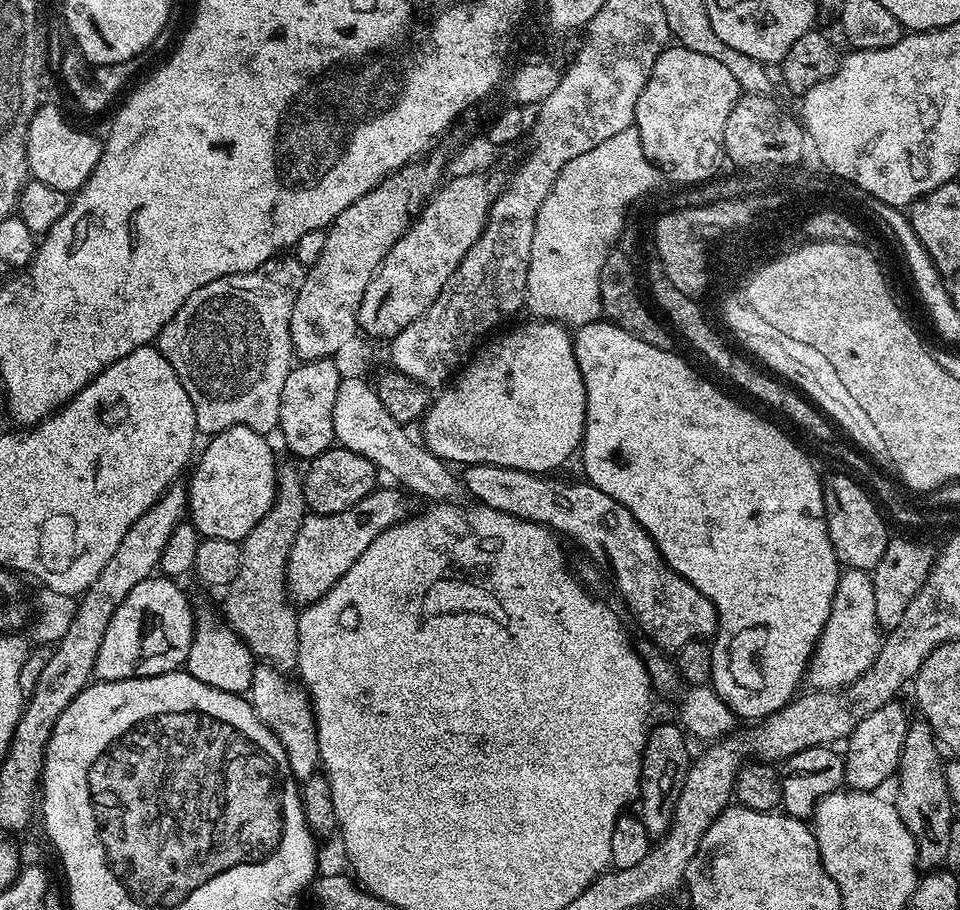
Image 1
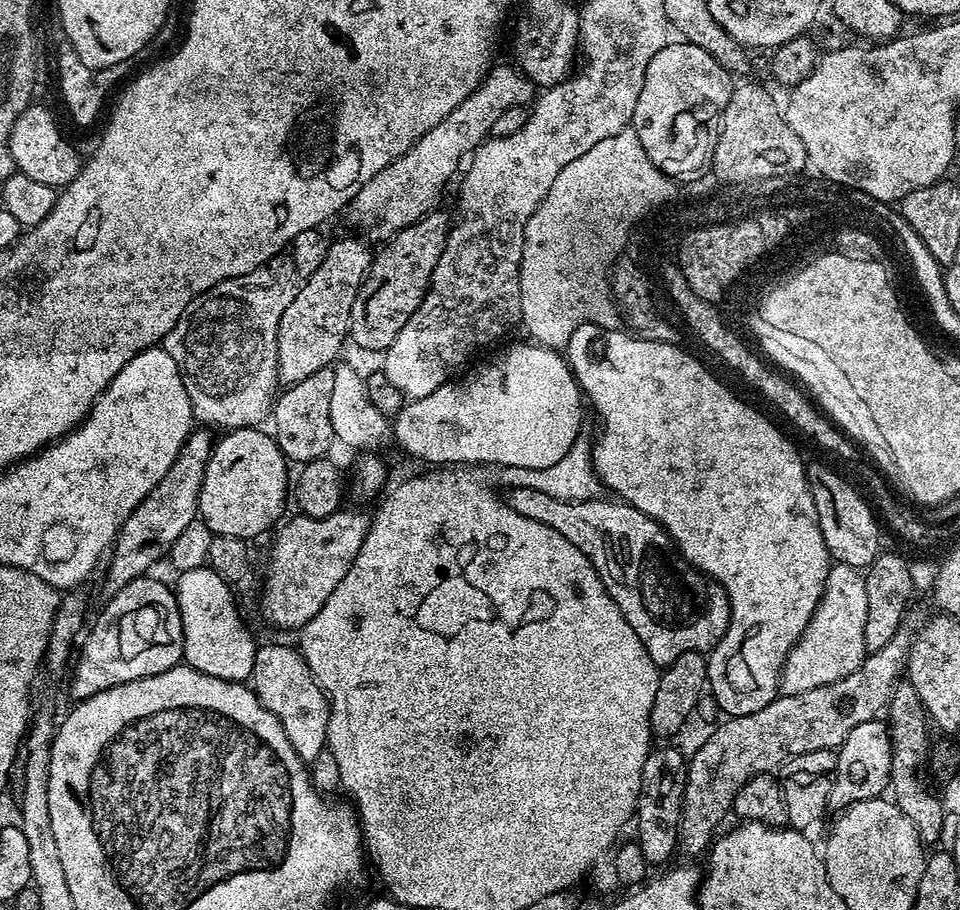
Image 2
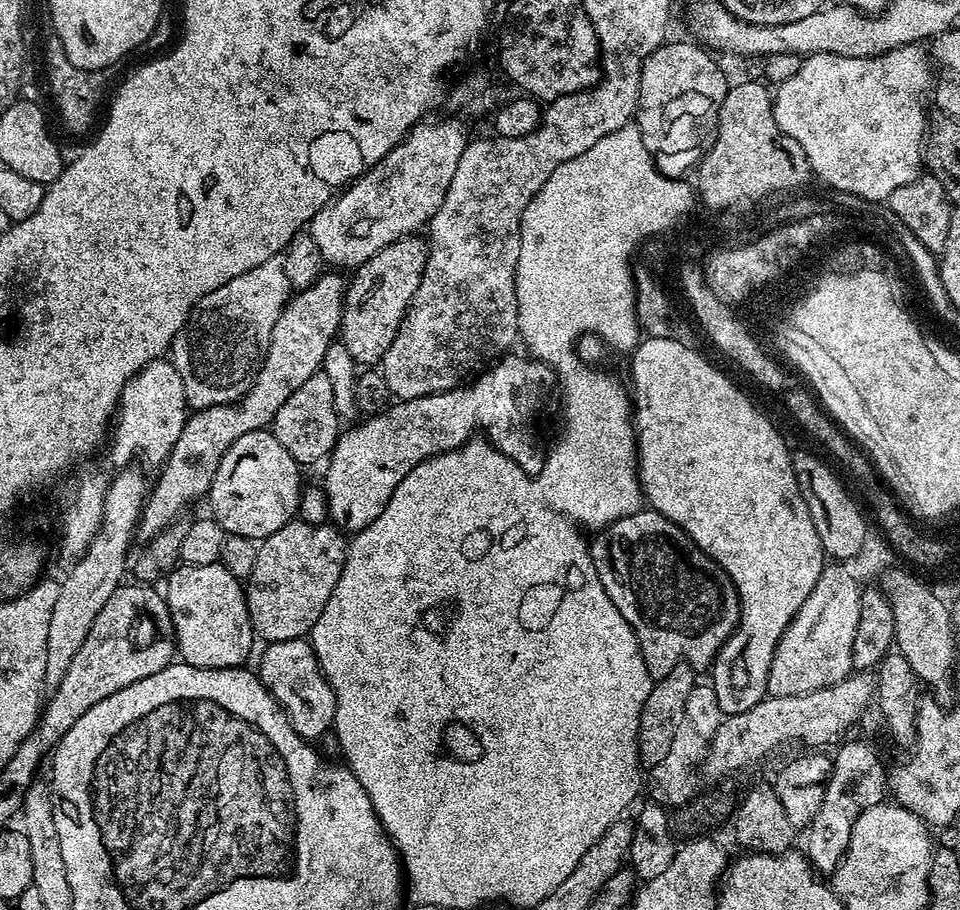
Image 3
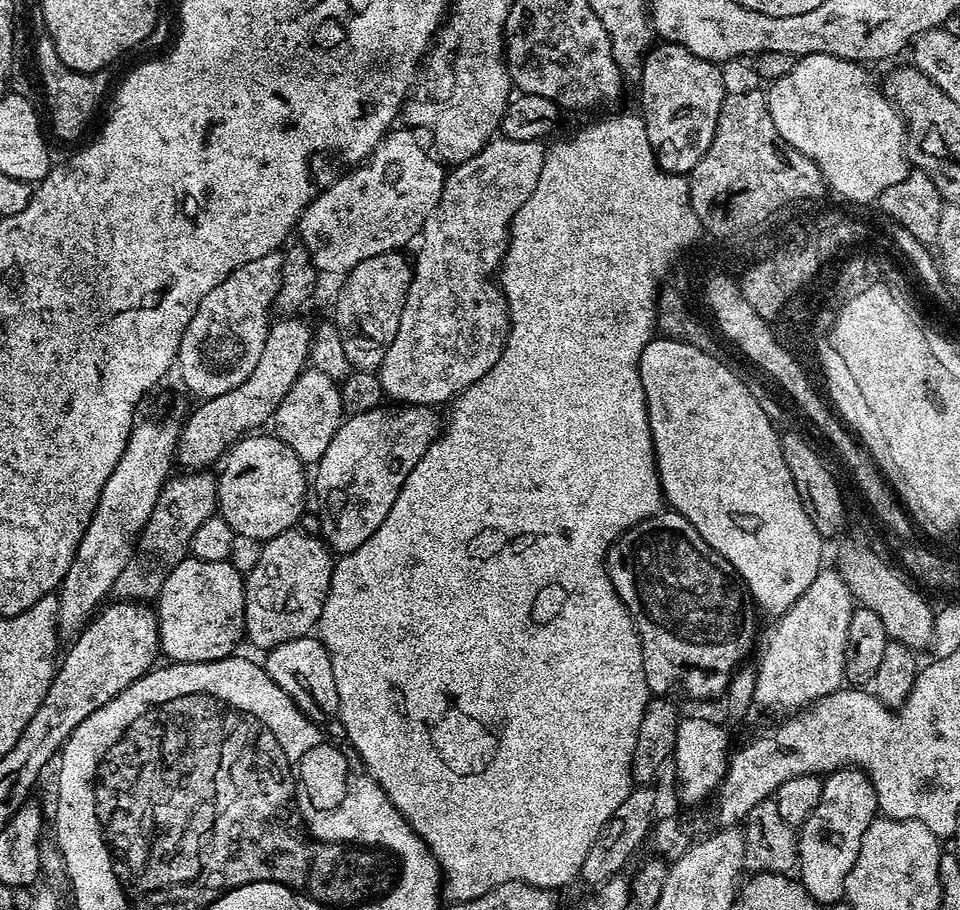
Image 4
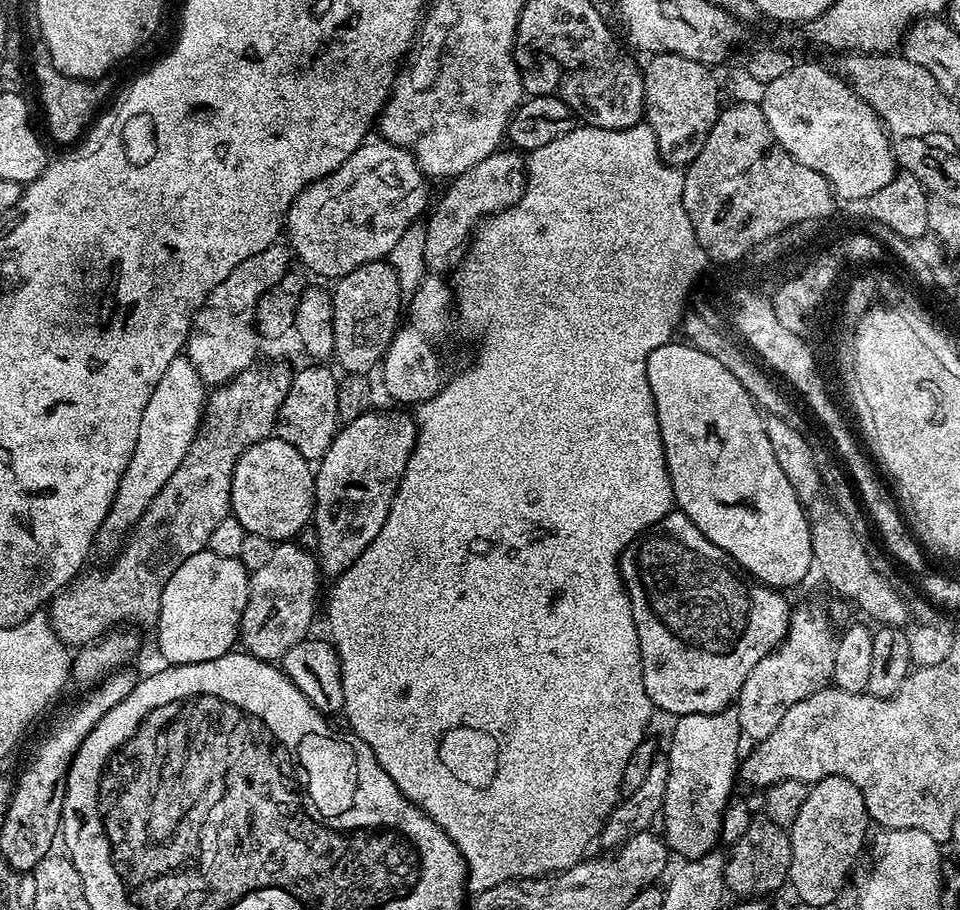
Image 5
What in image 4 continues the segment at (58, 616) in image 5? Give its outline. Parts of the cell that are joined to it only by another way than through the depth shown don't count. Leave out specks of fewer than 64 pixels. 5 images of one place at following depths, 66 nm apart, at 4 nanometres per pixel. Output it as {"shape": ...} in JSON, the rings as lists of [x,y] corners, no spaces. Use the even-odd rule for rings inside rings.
{"shape":[[[188,470],[179,476],[173,475],[164,483],[164,489],[160,492],[158,502],[146,522],[146,526],[140,532],[140,537],[136,540],[136,547],[132,549],[130,562],[126,562],[126,570],[118,574],[114,582],[112,592],[115,593],[121,601],[124,602],[152,602],[157,599],[166,582],[170,578],[170,570],[178,566],[178,562],[189,559],[194,530],[202,526],[211,516],[217,515],[218,501],[216,499],[217,477],[208,470]]]}

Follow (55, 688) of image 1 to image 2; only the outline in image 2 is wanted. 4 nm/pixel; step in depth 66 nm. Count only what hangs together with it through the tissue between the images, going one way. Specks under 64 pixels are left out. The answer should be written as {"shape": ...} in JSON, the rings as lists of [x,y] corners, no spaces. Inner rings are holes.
{"shape":[[[193,430],[185,438],[178,458],[174,458],[174,466],[166,470],[166,478],[162,478],[162,482],[158,482],[158,486],[154,486],[154,490],[150,490],[144,501],[124,520],[107,561],[108,573],[104,576],[103,593],[105,597],[113,596],[118,590],[122,590],[126,582],[134,582],[134,578],[149,575],[153,571],[152,567],[163,556],[165,559],[169,555],[178,534],[182,534],[182,530],[186,530],[190,522],[198,519],[202,478],[206,474],[208,459],[212,456],[214,447],[214,436],[211,434],[213,435],[208,430]]]}

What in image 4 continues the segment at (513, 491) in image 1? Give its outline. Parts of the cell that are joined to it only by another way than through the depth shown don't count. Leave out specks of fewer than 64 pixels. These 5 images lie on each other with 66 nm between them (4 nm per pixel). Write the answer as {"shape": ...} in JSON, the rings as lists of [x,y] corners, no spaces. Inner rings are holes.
{"shape":[[[661,510],[635,524],[629,532],[623,532],[616,543],[610,545],[606,567],[608,581],[620,595],[640,635],[642,670],[646,670],[649,693],[653,697],[664,696],[671,688],[680,687],[693,701],[723,697],[729,680],[743,665],[740,663],[751,650],[752,639],[756,636],[757,613],[734,566],[710,547],[682,514]]]}

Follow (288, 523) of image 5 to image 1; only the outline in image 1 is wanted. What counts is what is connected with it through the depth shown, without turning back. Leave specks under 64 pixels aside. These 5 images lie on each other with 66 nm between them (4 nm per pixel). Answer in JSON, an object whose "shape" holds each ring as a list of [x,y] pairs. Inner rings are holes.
{"shape":[[[230,426],[226,430],[215,433],[212,440],[204,448],[204,453],[195,461],[191,469],[192,481],[187,481],[188,511],[190,523],[196,527],[197,532],[204,538],[226,538],[243,542],[246,534],[262,522],[262,518],[270,510],[276,497],[276,469],[278,459],[268,445],[269,437],[263,432],[255,432],[246,426]]]}

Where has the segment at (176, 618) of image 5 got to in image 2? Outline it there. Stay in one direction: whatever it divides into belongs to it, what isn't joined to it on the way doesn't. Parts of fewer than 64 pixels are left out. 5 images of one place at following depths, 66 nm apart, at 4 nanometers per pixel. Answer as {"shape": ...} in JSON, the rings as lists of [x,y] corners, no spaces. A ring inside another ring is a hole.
{"shape":[[[207,566],[186,570],[175,578],[177,580],[176,584],[174,583],[174,591],[178,610],[182,614],[182,634],[184,635],[183,663],[202,674],[210,674],[210,678],[247,681],[254,670],[258,641],[252,637],[251,630],[244,625],[244,620],[240,617],[240,608],[236,605],[235,594],[232,593],[233,585],[223,580],[213,568]]]}

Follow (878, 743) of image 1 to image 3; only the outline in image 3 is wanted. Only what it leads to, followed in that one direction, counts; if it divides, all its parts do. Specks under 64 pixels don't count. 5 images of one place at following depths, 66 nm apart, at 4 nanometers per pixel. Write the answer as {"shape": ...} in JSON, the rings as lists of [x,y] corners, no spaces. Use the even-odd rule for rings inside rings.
{"shape":[[[852,740],[834,752],[832,773],[826,786],[826,798],[822,807],[814,814],[812,823],[806,829],[808,863],[820,874],[831,874],[842,862],[850,846],[850,834],[854,822],[870,806],[883,804],[886,800],[886,767],[880,761],[876,748],[864,740]]]}

